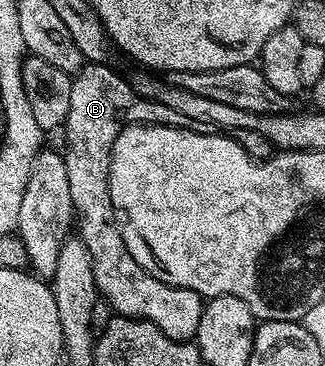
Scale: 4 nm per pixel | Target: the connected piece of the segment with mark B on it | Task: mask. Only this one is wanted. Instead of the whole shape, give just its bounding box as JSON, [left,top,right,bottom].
[63,63,201,342]

